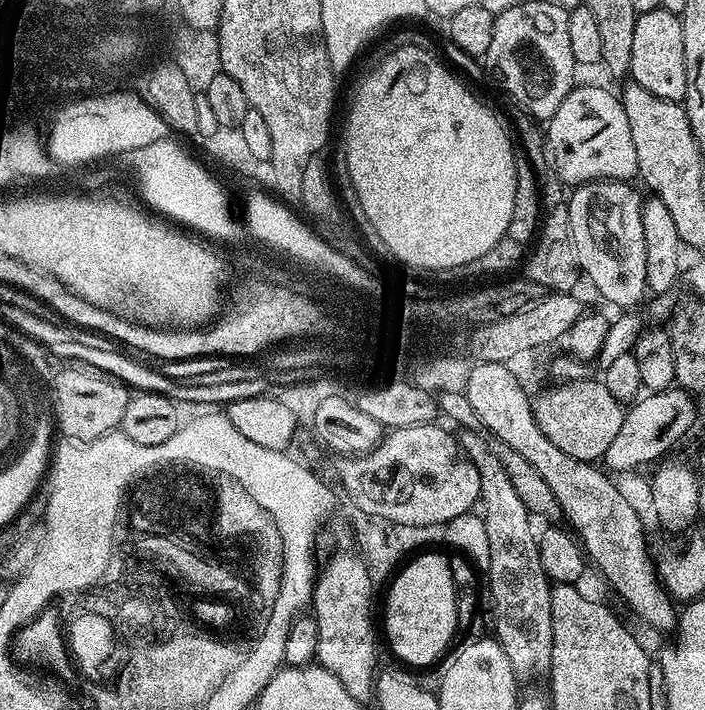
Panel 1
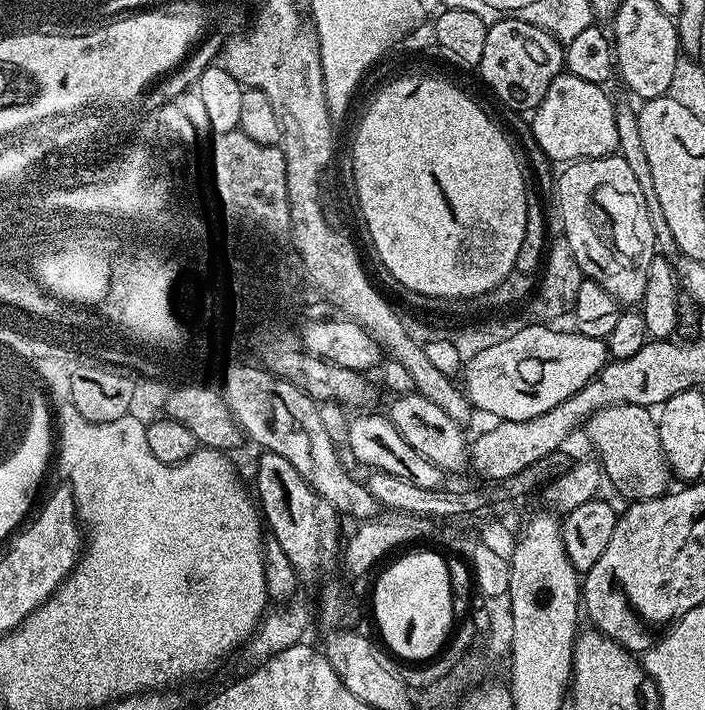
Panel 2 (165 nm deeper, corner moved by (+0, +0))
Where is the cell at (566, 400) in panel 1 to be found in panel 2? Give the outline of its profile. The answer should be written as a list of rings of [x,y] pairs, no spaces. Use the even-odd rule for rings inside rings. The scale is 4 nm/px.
[[[611,404],[602,410],[598,410],[593,416],[588,417],[583,425],[582,432],[588,435],[592,448],[597,452],[602,469],[616,486],[622,486],[622,492],[629,501],[649,500],[655,496],[662,496],[669,491],[670,469],[668,460],[664,457],[662,442],[658,438],[656,429],[657,417],[649,409],[633,404]]]

